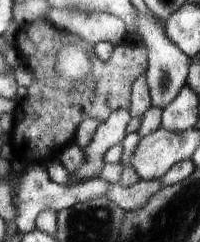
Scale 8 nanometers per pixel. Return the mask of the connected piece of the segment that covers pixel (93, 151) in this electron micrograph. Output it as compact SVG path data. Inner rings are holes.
M115 110L109 118L104 119L90 142L82 149L83 163L72 173L72 177L79 183L92 180L100 175L105 167L105 154L113 145L121 144L126 136L127 123L130 120L127 110Z

